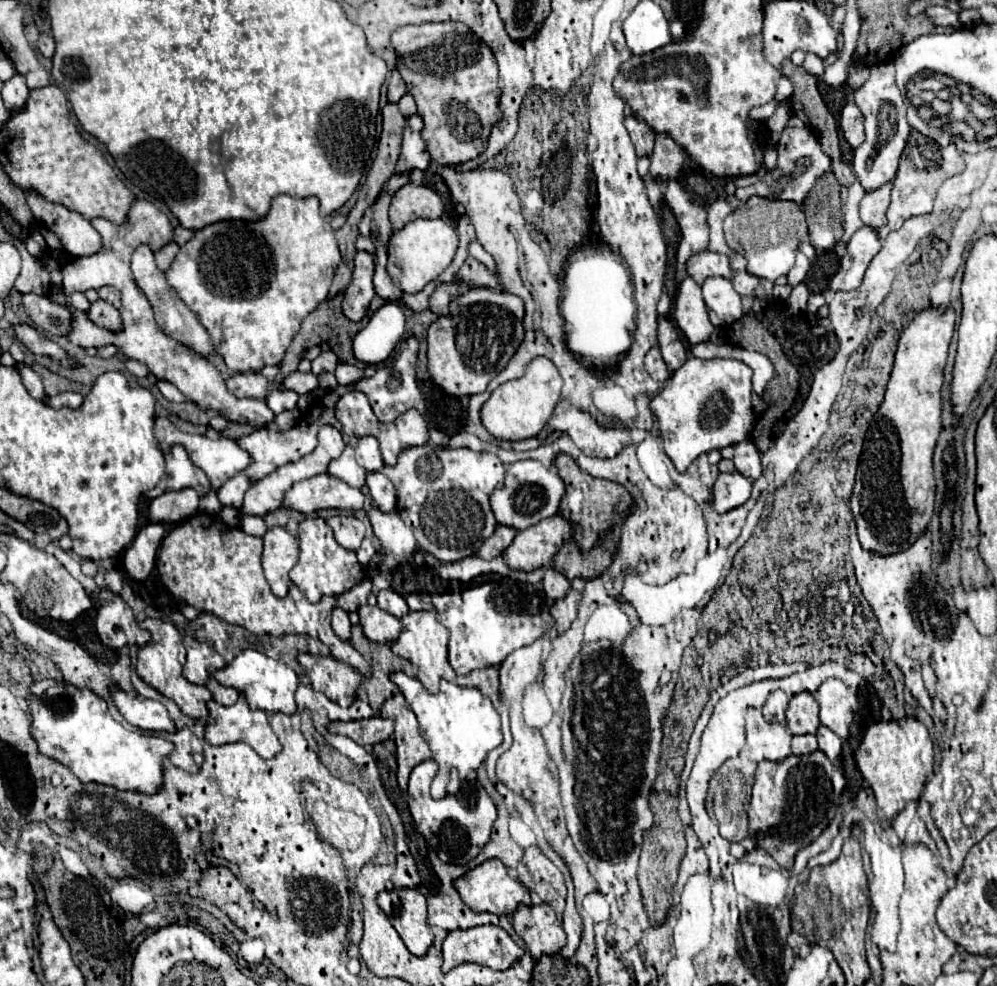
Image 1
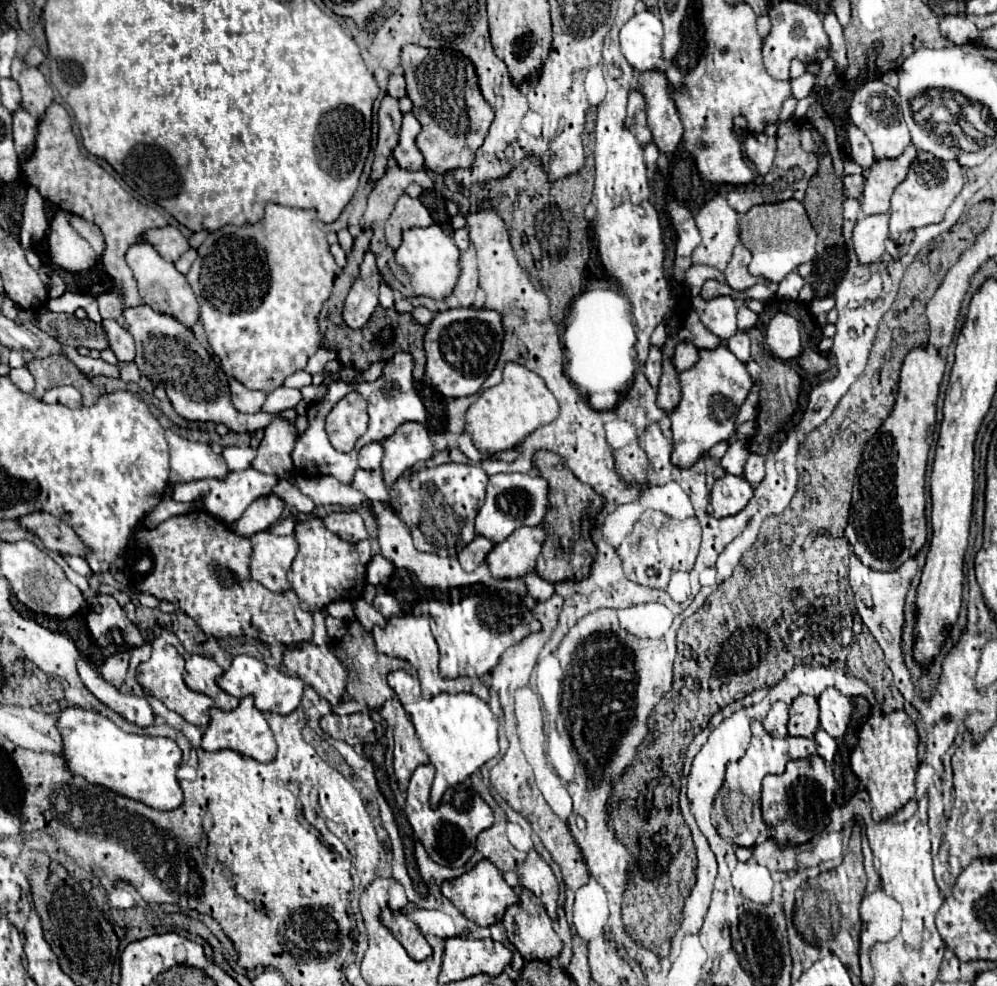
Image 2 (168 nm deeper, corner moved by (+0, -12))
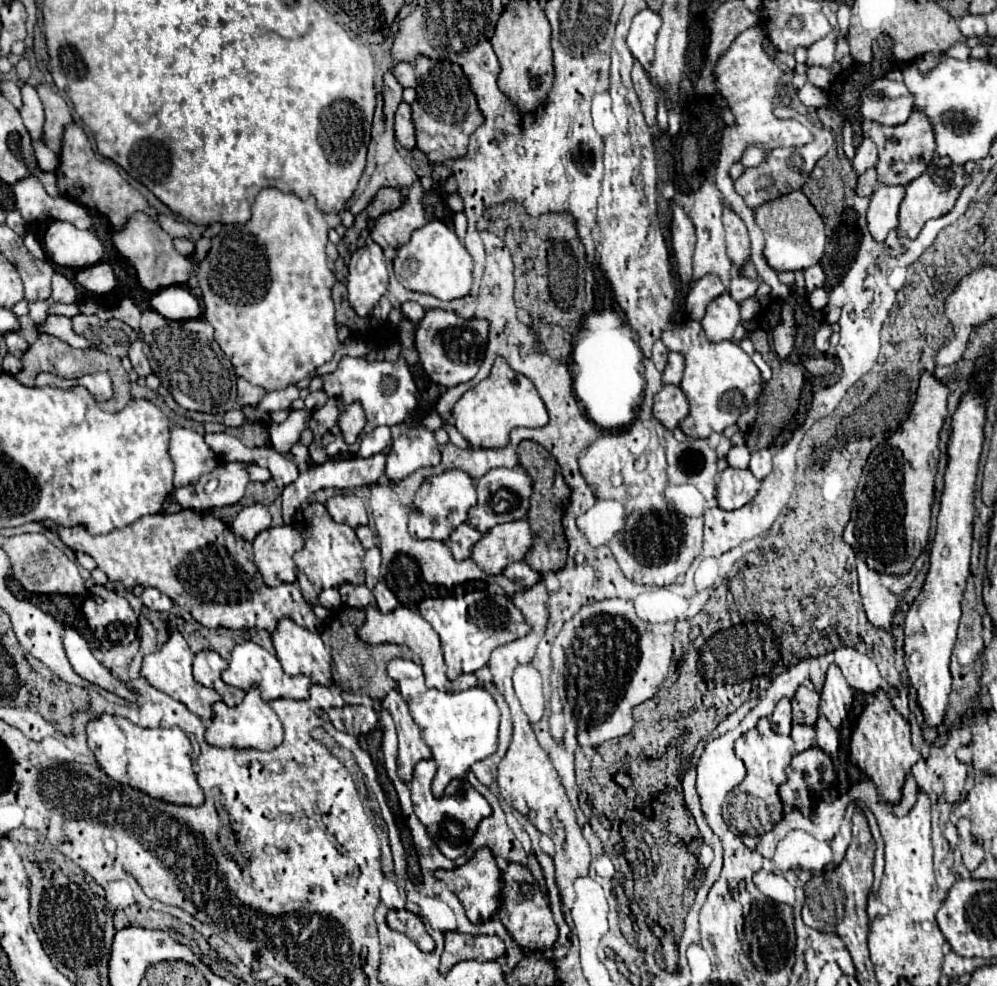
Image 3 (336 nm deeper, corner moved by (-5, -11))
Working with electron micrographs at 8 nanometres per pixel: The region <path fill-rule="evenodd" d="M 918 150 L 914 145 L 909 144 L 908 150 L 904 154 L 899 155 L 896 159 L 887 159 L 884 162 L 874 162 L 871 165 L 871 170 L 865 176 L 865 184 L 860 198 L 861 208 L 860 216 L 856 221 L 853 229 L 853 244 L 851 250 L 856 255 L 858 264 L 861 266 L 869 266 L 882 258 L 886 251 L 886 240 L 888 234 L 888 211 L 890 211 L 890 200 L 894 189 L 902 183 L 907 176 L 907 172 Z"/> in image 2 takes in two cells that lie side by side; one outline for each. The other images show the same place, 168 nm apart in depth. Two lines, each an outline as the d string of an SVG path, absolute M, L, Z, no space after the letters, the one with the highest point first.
M909 144L908 150L896 159L874 162L865 176L865 184L860 198L860 216L888 214L894 189L902 183L918 150Z
M888 214L859 216L853 229L851 250L858 264L869 266L882 258L886 251L888 234Z

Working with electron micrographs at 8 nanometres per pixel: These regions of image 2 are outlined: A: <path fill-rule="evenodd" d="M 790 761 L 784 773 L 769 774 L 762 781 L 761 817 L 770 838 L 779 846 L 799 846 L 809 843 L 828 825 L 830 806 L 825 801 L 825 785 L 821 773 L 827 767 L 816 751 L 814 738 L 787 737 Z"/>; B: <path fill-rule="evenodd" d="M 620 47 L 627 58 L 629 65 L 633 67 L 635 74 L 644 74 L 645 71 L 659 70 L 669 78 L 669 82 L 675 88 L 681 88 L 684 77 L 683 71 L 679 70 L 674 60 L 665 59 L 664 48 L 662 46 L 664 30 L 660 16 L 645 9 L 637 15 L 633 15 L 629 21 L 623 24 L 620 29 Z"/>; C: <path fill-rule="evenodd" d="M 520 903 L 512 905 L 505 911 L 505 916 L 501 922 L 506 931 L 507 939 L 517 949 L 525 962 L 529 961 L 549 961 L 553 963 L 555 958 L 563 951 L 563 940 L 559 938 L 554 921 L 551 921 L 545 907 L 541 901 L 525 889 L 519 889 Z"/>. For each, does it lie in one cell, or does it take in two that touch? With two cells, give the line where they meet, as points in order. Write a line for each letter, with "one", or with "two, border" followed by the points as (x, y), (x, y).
A: two, border (817, 754), (806, 758), (790, 760)
B: one
C: one

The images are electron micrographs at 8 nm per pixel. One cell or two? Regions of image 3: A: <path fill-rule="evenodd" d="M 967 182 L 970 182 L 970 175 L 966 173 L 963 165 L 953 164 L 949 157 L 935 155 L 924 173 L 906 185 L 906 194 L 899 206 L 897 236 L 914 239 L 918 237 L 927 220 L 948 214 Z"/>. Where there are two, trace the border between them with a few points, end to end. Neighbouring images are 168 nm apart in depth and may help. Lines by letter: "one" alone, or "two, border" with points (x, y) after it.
A: one

